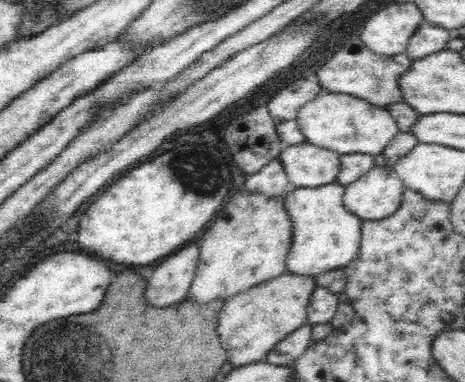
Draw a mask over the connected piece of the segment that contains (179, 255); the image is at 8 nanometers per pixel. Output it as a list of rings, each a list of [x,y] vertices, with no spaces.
[[[194,243],[168,256],[147,278],[146,302],[164,308],[184,300],[196,276],[199,252],[199,243]]]

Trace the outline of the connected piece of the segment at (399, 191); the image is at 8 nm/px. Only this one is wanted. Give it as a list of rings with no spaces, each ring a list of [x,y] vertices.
[[[374,166],[350,185],[343,194],[344,207],[358,219],[382,220],[402,204],[405,185],[390,166]]]

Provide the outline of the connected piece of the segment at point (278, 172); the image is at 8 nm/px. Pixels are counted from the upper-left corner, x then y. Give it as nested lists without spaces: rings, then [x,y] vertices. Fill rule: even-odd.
[[[274,158],[268,162],[259,172],[247,176],[244,184],[241,186],[242,191],[258,192],[268,198],[278,198],[284,196],[290,188],[290,183],[287,180],[284,166],[280,158]]]

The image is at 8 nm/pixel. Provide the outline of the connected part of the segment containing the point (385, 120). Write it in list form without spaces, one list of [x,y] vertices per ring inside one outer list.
[[[321,92],[314,100],[306,102],[300,108],[295,119],[309,144],[332,150],[338,155],[380,155],[399,134],[397,122],[385,107],[374,106],[348,93]]]

